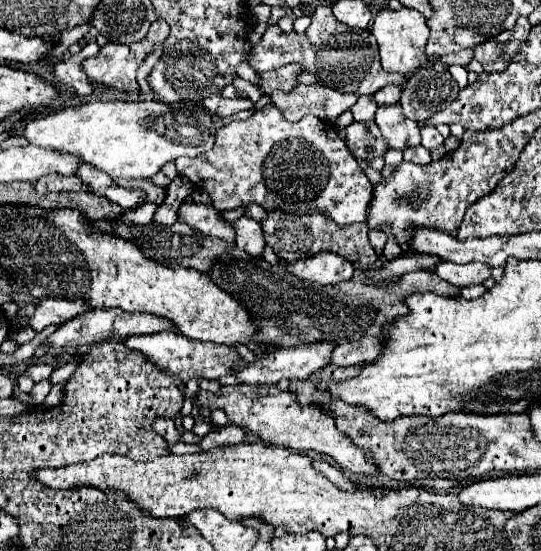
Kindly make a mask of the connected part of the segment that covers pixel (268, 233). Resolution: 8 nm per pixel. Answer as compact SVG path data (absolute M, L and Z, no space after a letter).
M269 212L267 220L261 222L263 232L265 232L265 242L271 246L285 262L301 260L305 256L313 256L317 252L335 252L349 260L351 264L359 268L371 268L377 262L377 254L369 244L367 238L367 224L349 224L349 226L339 226L329 216L321 216L319 212L313 214L283 214L283 212Z

